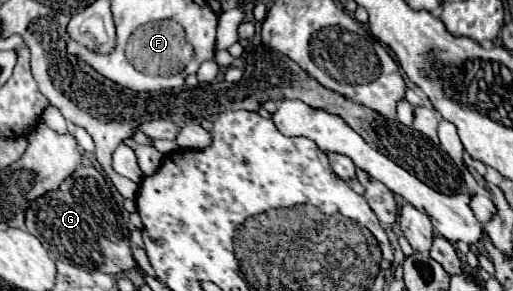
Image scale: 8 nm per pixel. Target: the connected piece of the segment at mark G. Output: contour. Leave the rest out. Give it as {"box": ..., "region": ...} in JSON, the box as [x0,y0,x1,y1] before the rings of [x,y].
{"box":[26,167,136,275],"region":[[[94,167],[76,169],[58,191],[46,193],[32,201],[26,211],[28,231],[60,261],[68,261],[84,271],[102,271],[118,275],[136,269],[130,251],[128,225],[110,193],[110,187]]]}

